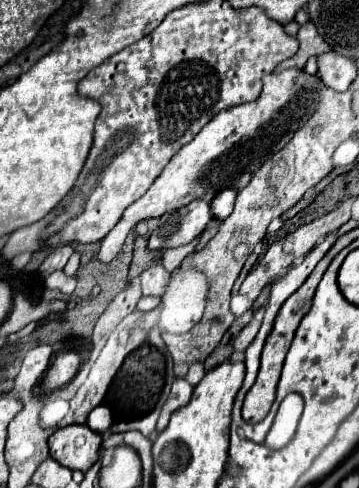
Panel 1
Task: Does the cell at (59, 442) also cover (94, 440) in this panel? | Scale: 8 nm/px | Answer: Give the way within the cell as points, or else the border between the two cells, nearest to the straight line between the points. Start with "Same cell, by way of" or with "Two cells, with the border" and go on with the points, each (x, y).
Same cell, by way of (82, 431)

